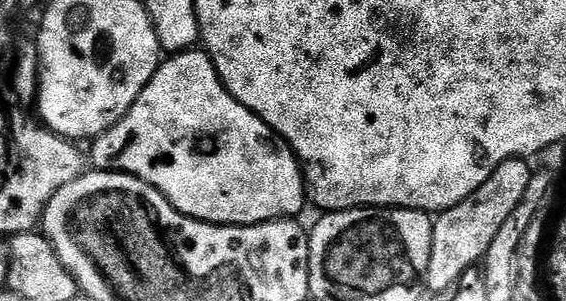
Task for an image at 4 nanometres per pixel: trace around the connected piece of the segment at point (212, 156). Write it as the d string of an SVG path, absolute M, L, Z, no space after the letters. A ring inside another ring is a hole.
M203 49L180 51L164 58L153 73L151 80L145 85L145 89L137 97L135 104L129 109L129 113L125 113L125 117L117 121L117 125L95 136L90 147L89 163L94 170L121 171L124 175L144 179L148 185L156 187L181 214L191 219L200 219L203 223L222 223L225 227L248 227L254 223L268 223L274 219L289 219L298 216L298 211L303 207L303 199L305 203L305 176L299 158L296 157L290 145L270 125L229 94L215 71L213 61Z

